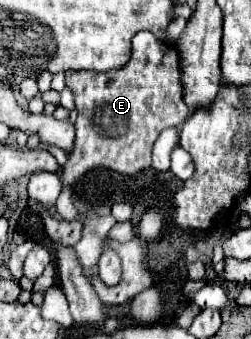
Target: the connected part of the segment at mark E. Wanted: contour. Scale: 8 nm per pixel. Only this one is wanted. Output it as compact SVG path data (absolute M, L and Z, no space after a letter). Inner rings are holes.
M141 31L133 37L133 53L131 61L113 71L67 71L65 85L75 95L75 109L77 109L77 139L75 149L69 155L67 165L61 173L61 185L73 185L81 175L91 169L107 167L121 175L135 175L151 167L151 149L159 133L167 127L179 127L189 117L189 107L183 101L183 87L181 87L181 73L179 73L179 55L175 47L157 41L157 37L149 31Z

